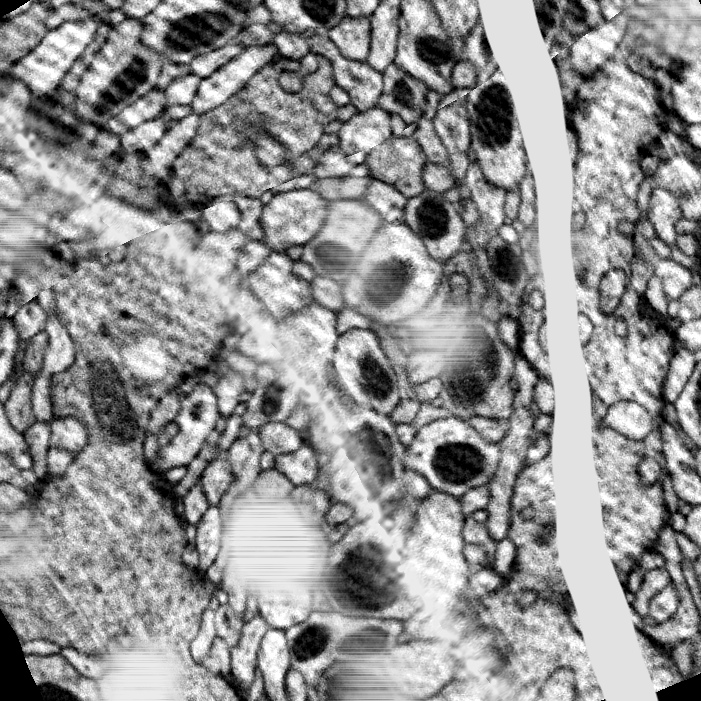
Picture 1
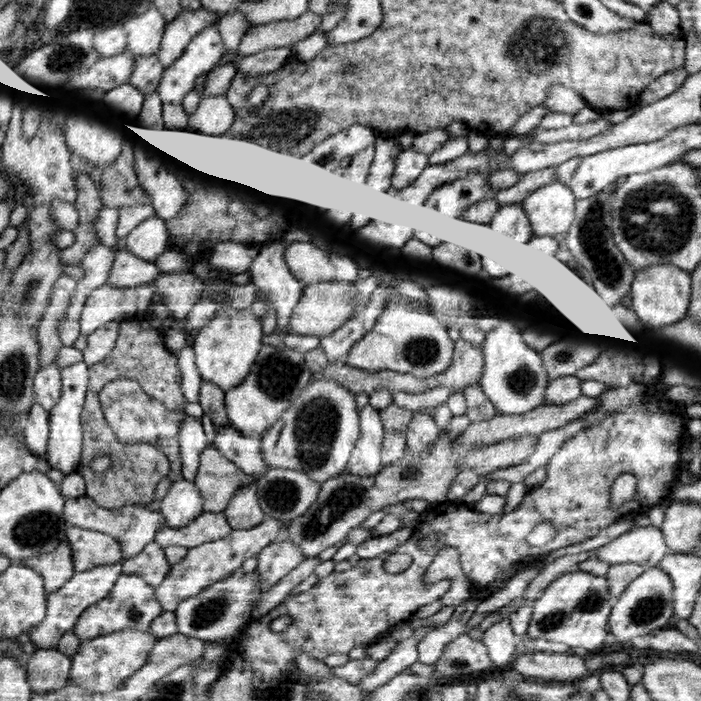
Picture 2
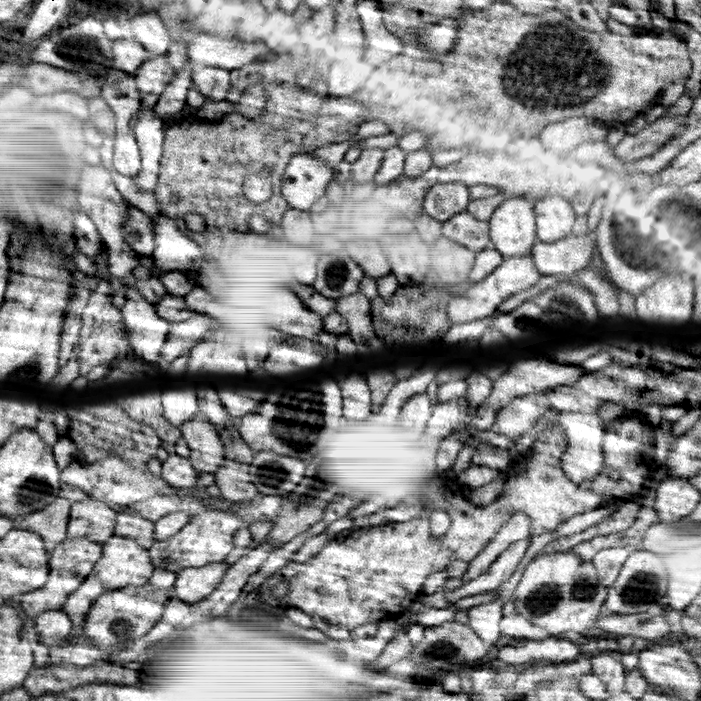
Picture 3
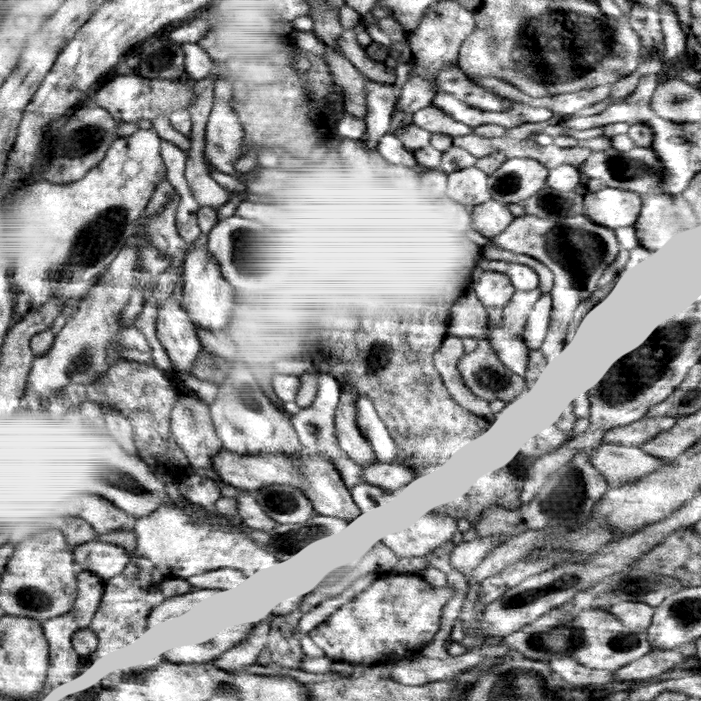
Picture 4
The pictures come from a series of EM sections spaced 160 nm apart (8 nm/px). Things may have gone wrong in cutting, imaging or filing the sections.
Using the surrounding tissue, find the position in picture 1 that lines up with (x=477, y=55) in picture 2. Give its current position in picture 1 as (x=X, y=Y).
(x=149, y=596)

